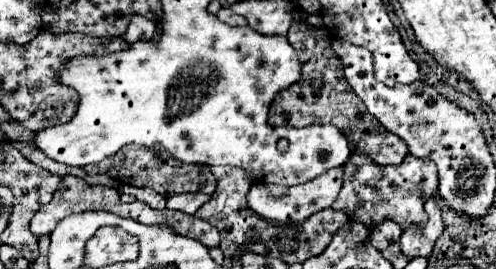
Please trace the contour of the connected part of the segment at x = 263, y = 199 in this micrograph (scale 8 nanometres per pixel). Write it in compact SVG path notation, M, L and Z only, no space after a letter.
M333 168L327 174L321 174L321 178L309 180L301 186L291 186L291 188L277 186L277 184L253 184L247 194L247 204L253 212L257 212L259 216L263 216L267 220L303 222L311 214L331 208L331 204L335 202L337 194L341 190L341 184L343 184L343 168Z

